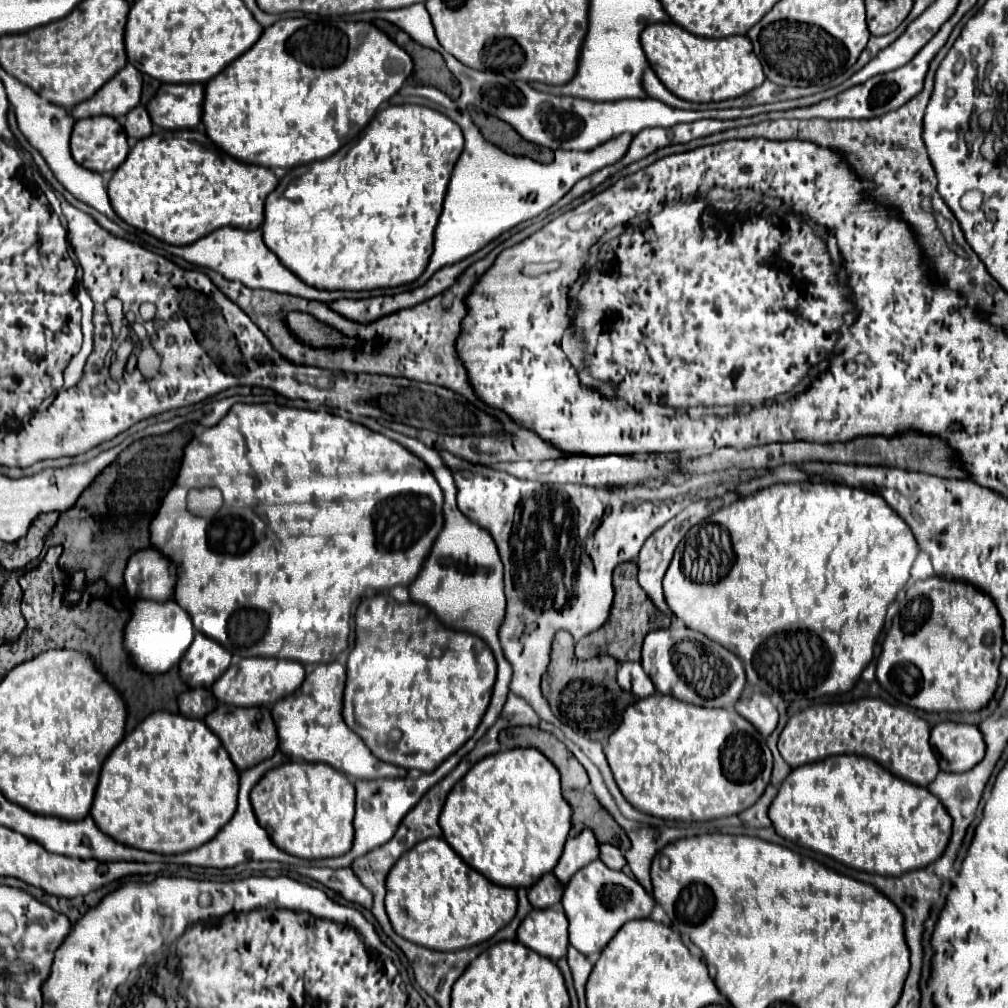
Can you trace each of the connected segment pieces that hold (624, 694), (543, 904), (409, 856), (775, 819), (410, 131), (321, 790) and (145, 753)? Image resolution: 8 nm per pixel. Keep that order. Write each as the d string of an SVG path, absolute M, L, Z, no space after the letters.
M564 631L558 633L552 643L550 667L542 681L542 691L550 701L552 713L560 721L568 723L576 731L580 729L578 731L580 735L584 731L590 739L604 743L618 729L624 709L638 699L636 695L620 689L620 685L616 683L616 671L618 671L618 661L608 655L592 657L588 661L576 659L574 639L570 633Z
M548 873L548 875L542 875L542 877L530 887L528 899L530 899L532 907L546 909L546 907L558 905L560 899L562 899L562 893L564 893L562 883L556 879L554 873Z
M424 839L412 851L406 851L388 873L386 911L394 931L416 945L436 951L456 951L488 941L498 929L508 925L516 915L518 899L512 887L500 887L484 879L476 869L468 867L444 839Z
M834 755L812 765L796 767L784 779L768 815L780 837L794 841L800 847L830 855L854 869L890 877L934 863L940 859L952 837L952 817L944 811L944 805L936 795L926 787L916 787L914 783L892 775L874 759L856 755Z
M392 105L380 111L364 131L336 155L290 169L266 199L264 243L292 273L318 289L364 291L418 279L432 255L434 227L442 213L450 173L464 151L460 127L422 105Z
M290 761L270 769L252 789L250 801L258 823L268 831L272 841L286 853L302 859L340 857L352 849L354 843L354 783L348 775L328 767L326 763Z
M156 711L104 761L90 815L118 843L156 853L184 853L204 845L232 819L236 799L238 769L206 723Z

